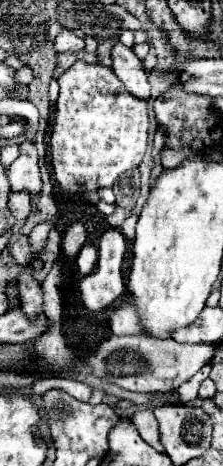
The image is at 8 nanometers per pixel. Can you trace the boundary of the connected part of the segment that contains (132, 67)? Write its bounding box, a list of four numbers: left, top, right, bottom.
[112,42,150,98]

